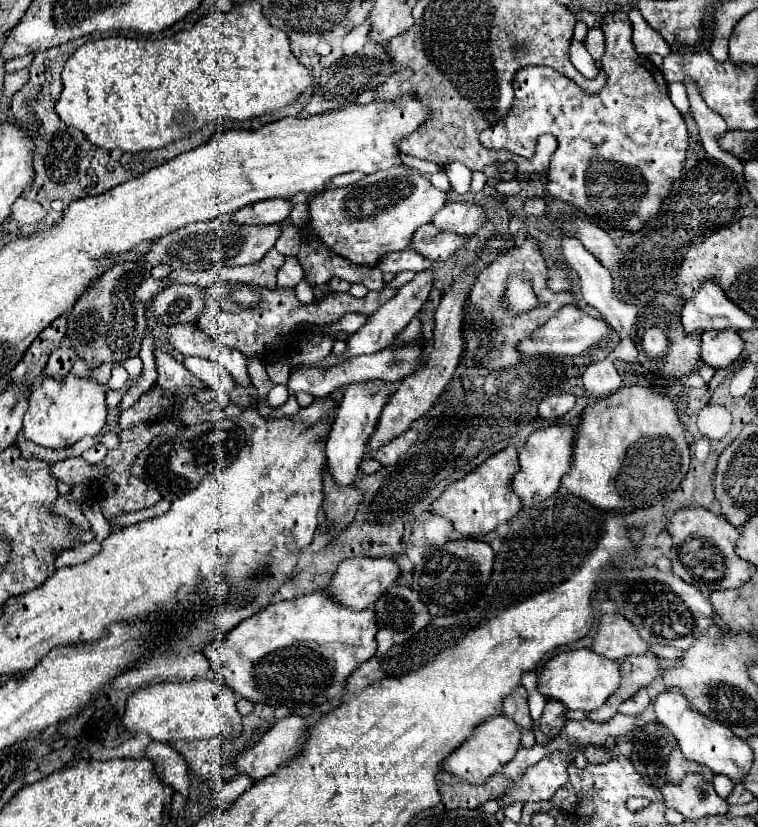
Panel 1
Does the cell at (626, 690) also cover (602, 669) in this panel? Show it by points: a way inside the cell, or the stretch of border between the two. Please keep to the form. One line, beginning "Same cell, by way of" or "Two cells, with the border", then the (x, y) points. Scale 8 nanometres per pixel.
Two cells, with the border (588, 713), (601, 708), (606, 703), (606, 700), (609, 700), (610, 696), (613, 696), (614, 692), (618, 691), (622, 681), (620, 662)

